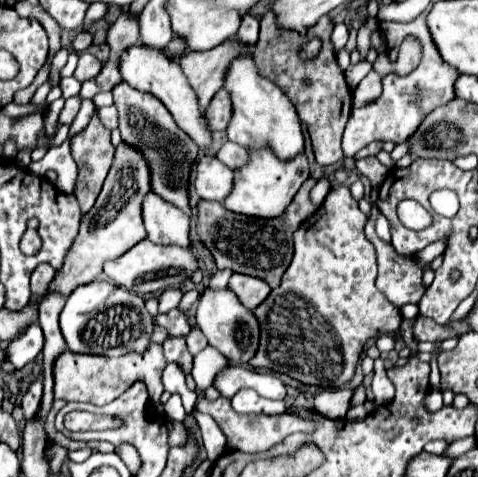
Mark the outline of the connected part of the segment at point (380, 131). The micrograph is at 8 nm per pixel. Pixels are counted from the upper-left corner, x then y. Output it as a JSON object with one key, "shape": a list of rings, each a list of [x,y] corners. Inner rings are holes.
{"shape":[[[417,16],[411,24],[379,24],[385,40],[387,40],[387,52],[391,62],[397,58],[399,50],[399,40],[405,40],[407,36],[413,36],[423,50],[419,66],[409,74],[409,76],[397,76],[389,74],[383,78],[383,92],[377,100],[365,104],[363,108],[353,108],[351,116],[343,132],[343,154],[351,158],[357,150],[367,146],[369,142],[381,140],[381,142],[395,142],[401,144],[405,142],[421,124],[421,120],[437,106],[443,106],[455,98],[453,94],[453,84],[457,80],[457,70],[445,64],[429,36],[429,30],[425,26],[425,16]]]}

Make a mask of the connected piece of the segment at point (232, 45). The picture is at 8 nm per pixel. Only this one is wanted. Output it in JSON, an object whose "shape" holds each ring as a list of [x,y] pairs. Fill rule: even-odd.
{"shape":[[[227,40],[213,50],[205,52],[187,52],[181,56],[179,64],[183,66],[183,72],[193,86],[197,98],[199,98],[199,108],[201,112],[207,110],[211,98],[215,92],[223,86],[225,72],[229,64],[243,52],[251,52],[251,46],[239,44],[237,40]]]}

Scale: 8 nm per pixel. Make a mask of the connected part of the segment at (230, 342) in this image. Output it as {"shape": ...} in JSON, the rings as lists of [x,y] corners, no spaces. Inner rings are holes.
{"shape":[[[205,288],[201,292],[195,316],[197,316],[197,326],[205,334],[209,344],[217,348],[227,360],[231,360],[233,364],[245,364],[255,356],[257,344],[259,344],[257,316],[253,316],[253,310],[245,308],[241,300],[237,300],[237,296],[229,292],[229,288],[223,288],[223,290]]]}

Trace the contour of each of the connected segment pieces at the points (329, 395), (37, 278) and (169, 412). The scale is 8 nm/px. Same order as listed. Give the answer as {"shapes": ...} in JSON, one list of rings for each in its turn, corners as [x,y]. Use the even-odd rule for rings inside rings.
{"shapes":[[[[349,388],[327,390],[315,398],[315,410],[327,418],[345,418],[351,398],[353,398],[353,390]]],[[[39,264],[31,274],[31,294],[37,298],[45,296],[49,292],[49,284],[53,282],[53,276],[55,270],[49,264]]],[[[173,394],[164,404],[165,416],[169,420],[183,422],[187,413],[182,405],[179,394]]]]}

